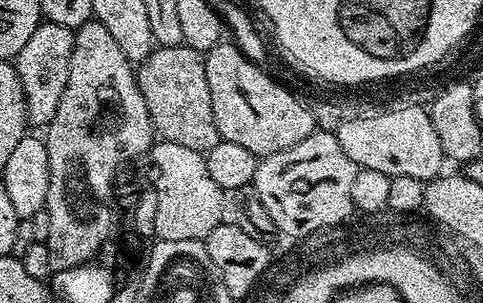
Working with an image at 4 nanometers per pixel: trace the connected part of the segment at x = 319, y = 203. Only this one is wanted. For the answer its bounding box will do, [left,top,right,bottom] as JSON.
[253,130,357,238]

